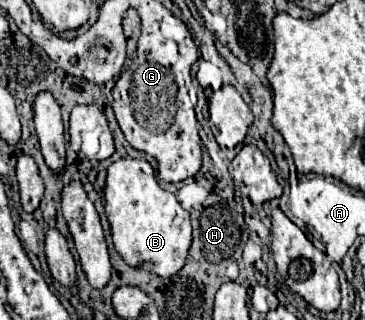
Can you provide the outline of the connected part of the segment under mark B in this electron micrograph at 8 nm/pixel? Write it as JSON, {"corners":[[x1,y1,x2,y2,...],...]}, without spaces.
{"corners":[[121,158,109,166,107,184,105,184,105,212,111,226,111,238,113,238,115,250,121,254,121,258,129,266,141,266,161,278,169,278,183,268,189,246,191,246,191,216,187,210,181,208,173,192,163,190,157,184,155,170,145,158,141,160]]}

